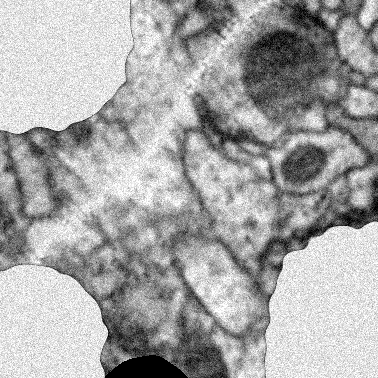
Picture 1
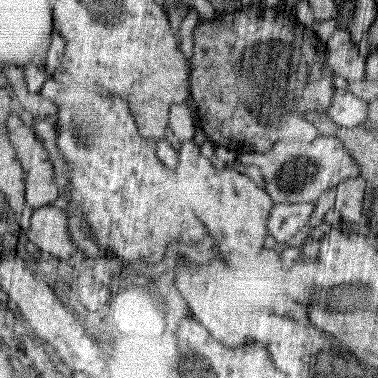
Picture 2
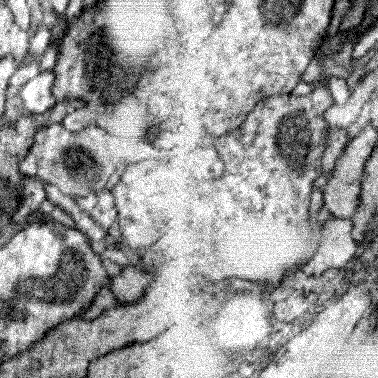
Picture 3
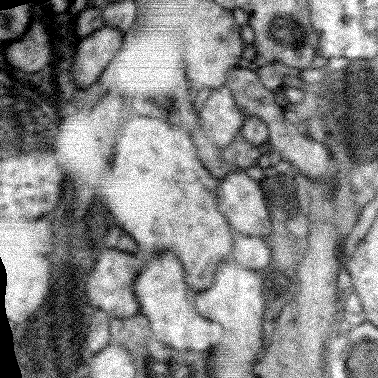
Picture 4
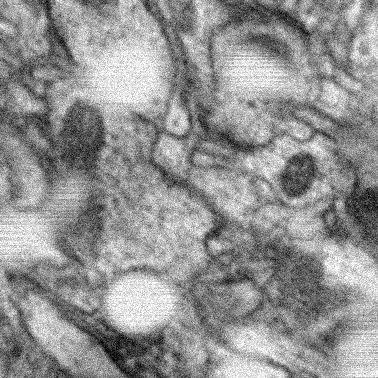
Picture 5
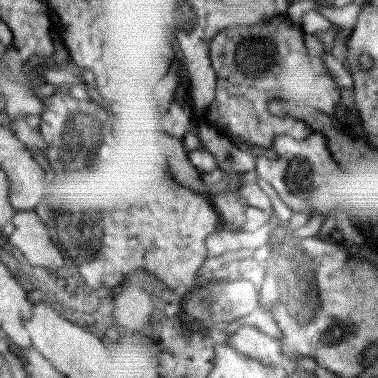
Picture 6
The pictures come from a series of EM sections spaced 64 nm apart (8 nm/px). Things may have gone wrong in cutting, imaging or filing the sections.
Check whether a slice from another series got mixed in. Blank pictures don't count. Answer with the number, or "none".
4

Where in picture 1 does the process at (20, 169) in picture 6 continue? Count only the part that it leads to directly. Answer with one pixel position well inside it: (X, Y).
(35, 178)

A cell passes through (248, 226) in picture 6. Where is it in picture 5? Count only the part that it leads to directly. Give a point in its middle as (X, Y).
(271, 214)

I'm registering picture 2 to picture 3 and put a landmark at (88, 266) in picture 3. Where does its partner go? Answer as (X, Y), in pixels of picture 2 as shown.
(290, 276)

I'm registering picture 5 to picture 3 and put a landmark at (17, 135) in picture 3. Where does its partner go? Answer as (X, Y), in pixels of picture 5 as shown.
(360, 145)

